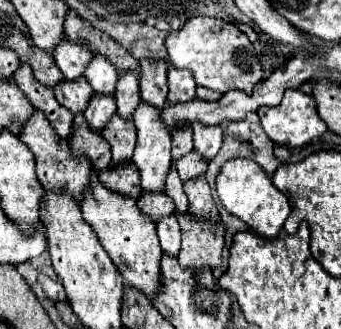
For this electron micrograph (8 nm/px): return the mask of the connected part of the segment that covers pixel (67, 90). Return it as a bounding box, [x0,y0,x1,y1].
[53,77,93,113]

